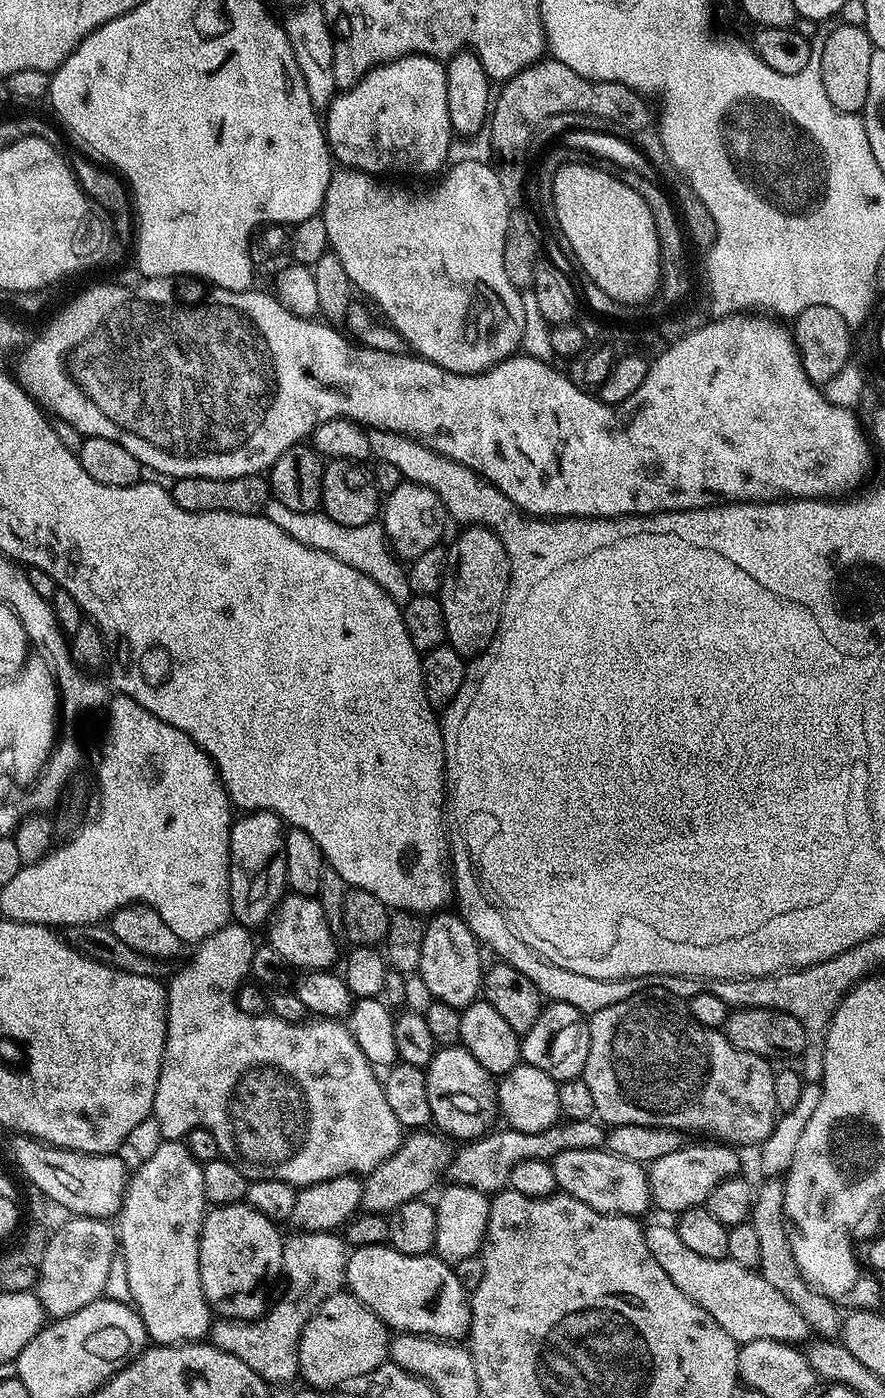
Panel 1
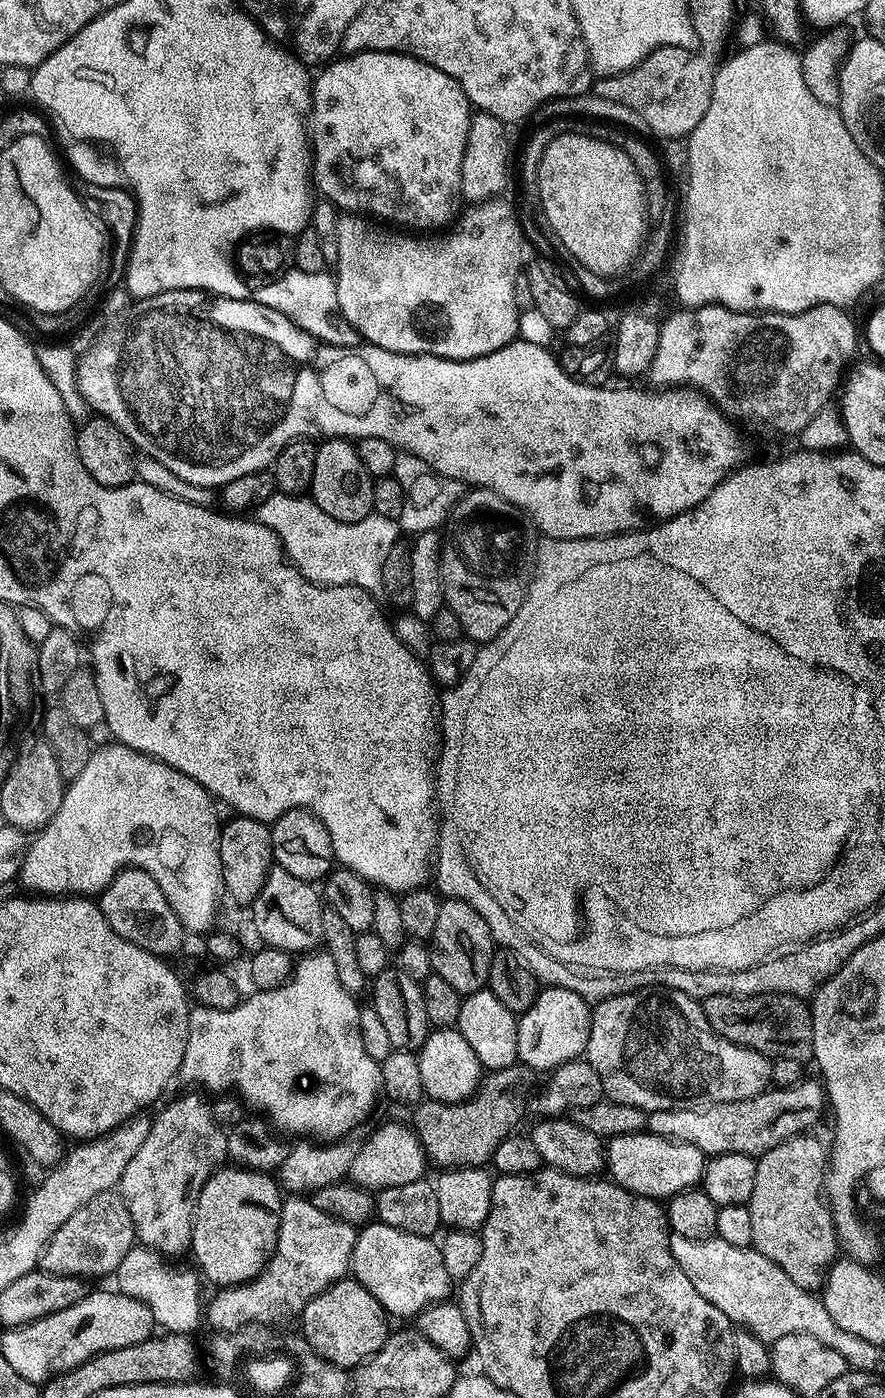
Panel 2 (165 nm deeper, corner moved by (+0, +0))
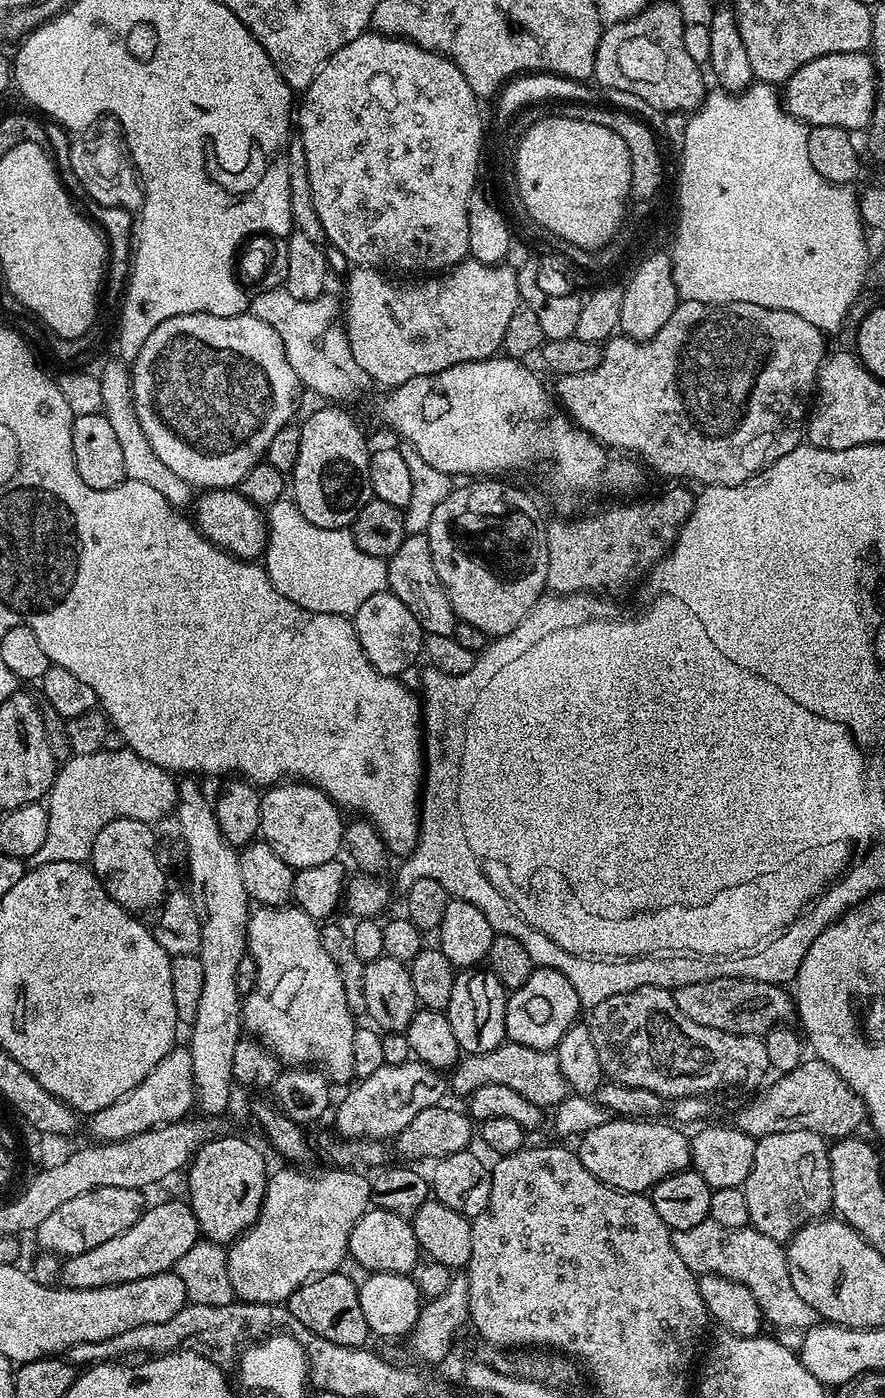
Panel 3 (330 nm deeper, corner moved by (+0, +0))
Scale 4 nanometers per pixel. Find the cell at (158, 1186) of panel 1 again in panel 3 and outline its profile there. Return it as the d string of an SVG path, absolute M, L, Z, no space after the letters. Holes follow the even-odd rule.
M195 779L179 781L179 800L174 811L174 819L180 823L180 836L188 847L188 876L192 879L190 895L201 928L198 955L202 962L202 998L198 1001L198 1014L190 1026L192 1077L196 1083L199 1111L224 1114L232 1096L232 1084L234 1088L234 1046L242 1036L242 997L236 985L236 975L238 962L242 962L248 947L250 901L246 886L242 886L237 849L222 834L213 801L209 797L207 800L203 790L192 780Z

